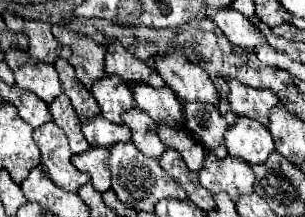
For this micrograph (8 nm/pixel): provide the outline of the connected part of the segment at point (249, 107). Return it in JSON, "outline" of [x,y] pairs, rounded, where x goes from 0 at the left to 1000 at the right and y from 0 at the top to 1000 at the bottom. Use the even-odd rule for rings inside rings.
{"outline":[[[748,364],[748,392],[754,392],[748,465],[761,512],[787,539],[839,548],[846,567],[879,585],[885,567],[879,530],[885,530],[885,502],[918,475],[911,447],[885,410],[826,410],[793,392],[774,364]]]}

